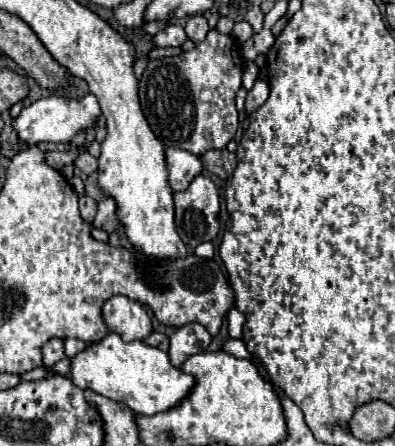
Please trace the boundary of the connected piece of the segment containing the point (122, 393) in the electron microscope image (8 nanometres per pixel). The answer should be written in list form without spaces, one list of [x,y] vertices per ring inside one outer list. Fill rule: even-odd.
[[[112,332],[72,358],[72,382],[80,388],[92,388],[114,402],[122,402],[136,414],[154,416],[178,406],[190,394],[196,380],[192,374],[172,366],[164,350],[148,346],[142,340],[124,342]]]

